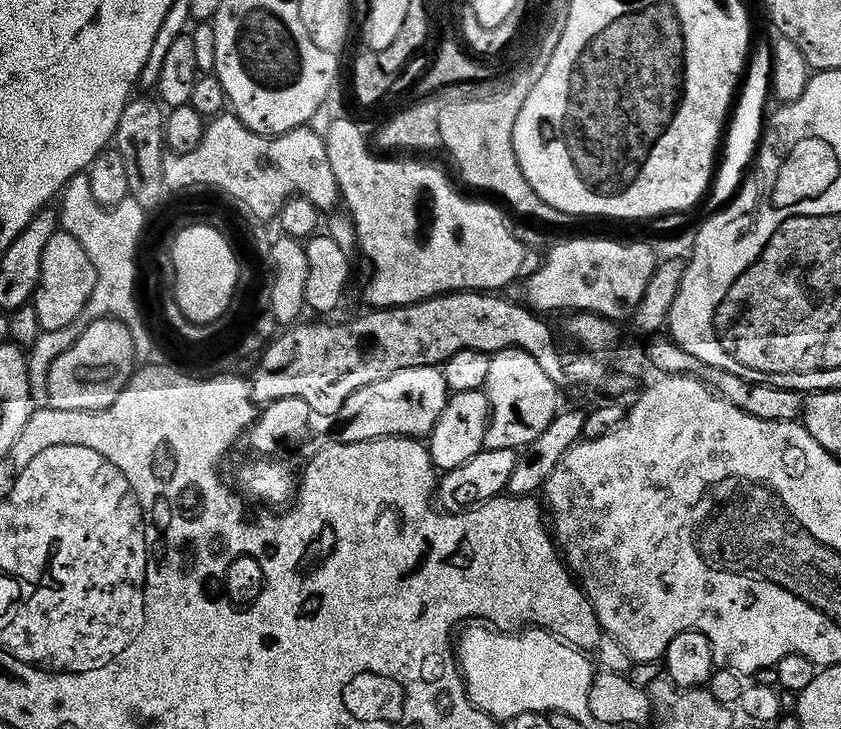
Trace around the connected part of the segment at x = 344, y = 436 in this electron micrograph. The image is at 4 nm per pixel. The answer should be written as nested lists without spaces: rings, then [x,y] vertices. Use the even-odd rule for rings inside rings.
[[[407,367],[382,382],[362,386],[342,406],[336,424],[337,444],[357,444],[371,440],[385,440],[392,436],[407,436],[408,439],[429,437],[434,423],[434,413],[443,409],[450,389],[439,367]]]

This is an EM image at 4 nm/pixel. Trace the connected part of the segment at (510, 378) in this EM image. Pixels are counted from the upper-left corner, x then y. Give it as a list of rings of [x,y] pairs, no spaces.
[[[517,348],[495,353],[489,362],[489,377],[483,386],[490,419],[484,446],[487,450],[523,450],[536,441],[562,411],[561,389],[530,354]]]

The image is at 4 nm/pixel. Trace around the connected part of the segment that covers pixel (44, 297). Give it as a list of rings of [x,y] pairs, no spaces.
[[[56,231],[54,238],[50,238],[46,246],[46,254],[42,254],[40,284],[36,287],[34,297],[34,307],[41,329],[48,332],[70,326],[88,307],[95,285],[96,271],[80,243],[70,233]]]

